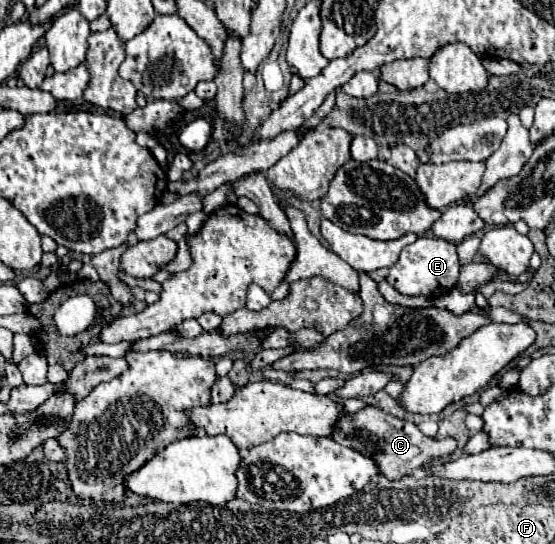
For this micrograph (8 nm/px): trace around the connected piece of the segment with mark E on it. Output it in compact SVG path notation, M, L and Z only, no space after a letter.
M426 235L402 249L400 259L390 267L386 281L402 295L424 295L436 299L446 295L456 285L458 273L460 273L460 263L456 255L456 245L446 239Z

